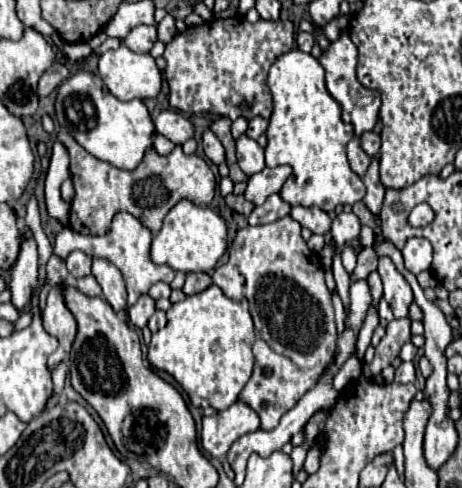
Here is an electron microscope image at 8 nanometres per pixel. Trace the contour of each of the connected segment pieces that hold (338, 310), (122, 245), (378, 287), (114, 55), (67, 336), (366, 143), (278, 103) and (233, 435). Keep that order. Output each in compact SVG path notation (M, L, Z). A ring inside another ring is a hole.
M338 294L332 295L332 303L335 311L335 321L338 333L344 329L344 319L346 316L344 306Z
M116 214L112 224L110 224L110 232L106 234L106 238L90 238L84 234L78 234L70 228L64 228L58 236L56 236L56 244L54 244L54 254L66 258L70 252L74 250L82 250L84 254L92 256L92 258L106 258L112 264L116 264L122 272L122 278L126 282L126 290L128 290L128 306L132 306L140 296L148 294L150 286L156 282L166 282L170 284L174 278L174 270L168 266L158 266L150 260L150 242L152 242L152 234L146 226L142 226L132 214Z
M372 272L368 276L368 284L370 284L370 290L372 290L372 298L374 298L374 306L378 306L378 300L382 296L382 280L380 280L380 274L378 272Z
M120 44L116 50L108 50L100 56L98 64L98 74L102 76L106 88L118 98L118 100L146 100L146 98L156 98L162 88L162 72L158 70L154 58L150 54L136 54L128 46Z
M62 286L50 290L46 308L42 312L42 322L44 322L44 330L54 338L58 338L58 350L48 358L50 372L54 372L54 368L68 358L76 336L76 320L62 300Z
M366 132L366 134L362 134L360 138L362 138L362 148L364 148L364 152L366 152L368 156L376 156L378 150L380 150L380 146L382 146L380 136L378 136L376 132Z
M290 50L272 64L268 88L274 96L274 110L266 132L266 166L292 166L292 176L284 182L280 198L290 206L316 206L324 212L362 200L366 188L346 158L346 144L354 136L354 128L342 122L340 106L326 90L320 62L302 50Z
M234 402L230 408L204 418L202 422L202 448L214 458L224 458L230 444L242 434L260 428L260 420L244 402Z

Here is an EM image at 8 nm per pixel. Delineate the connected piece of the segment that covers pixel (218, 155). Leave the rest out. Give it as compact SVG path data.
M206 130L202 134L202 146L204 146L204 154L214 162L214 164L222 164L224 162L224 146L222 142L210 132Z

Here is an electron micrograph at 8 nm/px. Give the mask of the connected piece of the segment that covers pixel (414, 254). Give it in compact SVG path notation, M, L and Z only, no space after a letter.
M410 238L402 248L402 256L406 270L412 274L420 274L424 270L430 270L432 246L426 238Z

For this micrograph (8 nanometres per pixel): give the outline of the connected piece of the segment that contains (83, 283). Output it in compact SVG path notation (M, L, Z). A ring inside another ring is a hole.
M86 276L86 278L78 278L76 280L76 288L88 296L102 296L102 288L98 286L94 276Z

